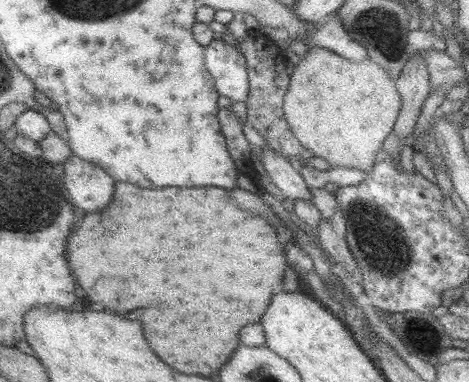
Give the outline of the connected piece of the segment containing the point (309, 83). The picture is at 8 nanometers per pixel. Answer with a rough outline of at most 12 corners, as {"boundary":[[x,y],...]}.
{"boundary":[[301,56],[283,96],[302,146],[364,172],[394,128],[395,81],[369,56]]}

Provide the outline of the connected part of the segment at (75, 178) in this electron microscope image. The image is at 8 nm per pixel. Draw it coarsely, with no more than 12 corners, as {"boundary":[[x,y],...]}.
{"boundary":[[72,154],[60,166],[70,202],[106,208],[114,178]]}

